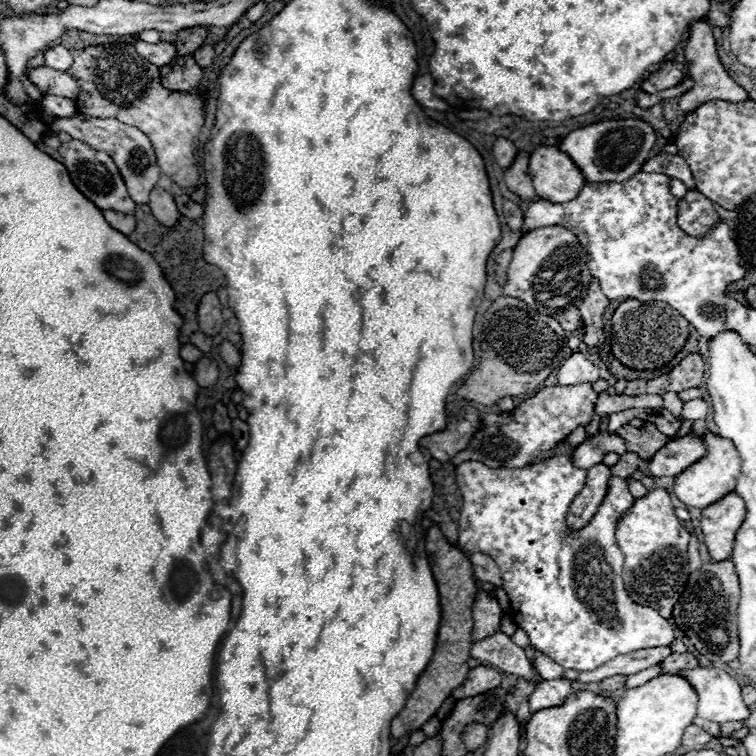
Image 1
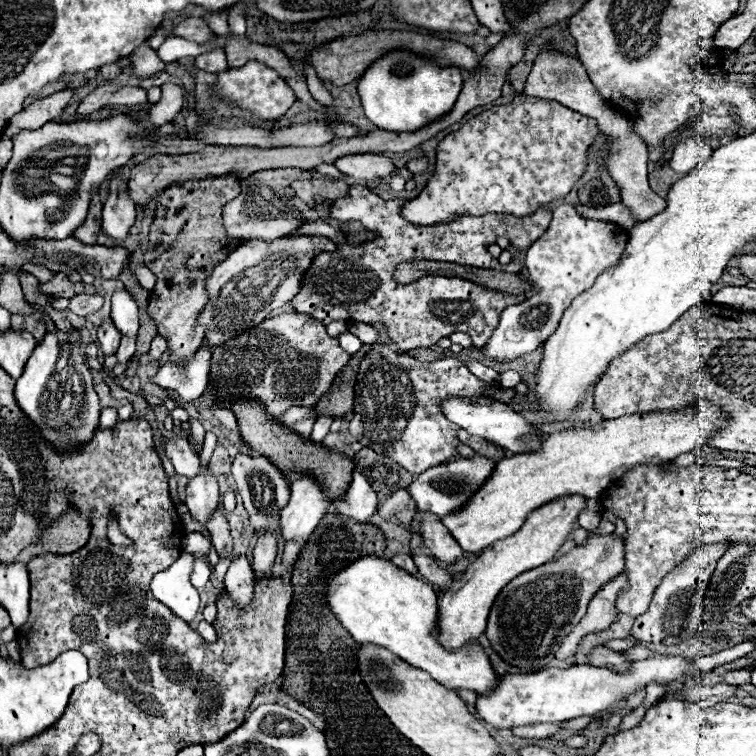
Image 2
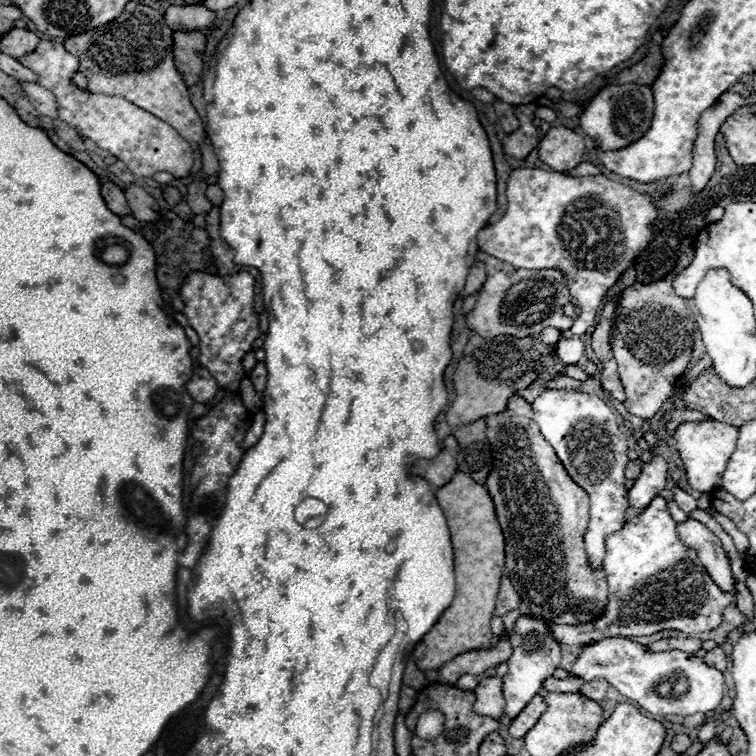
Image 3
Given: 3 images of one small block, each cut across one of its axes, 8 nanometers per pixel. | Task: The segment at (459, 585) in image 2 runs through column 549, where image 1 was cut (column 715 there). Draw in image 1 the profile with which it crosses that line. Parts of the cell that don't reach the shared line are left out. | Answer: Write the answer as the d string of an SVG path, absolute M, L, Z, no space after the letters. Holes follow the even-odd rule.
M732 492L702 510L700 530L704 534L704 544L714 562L728 560L734 548L734 536L746 516L744 500Z

